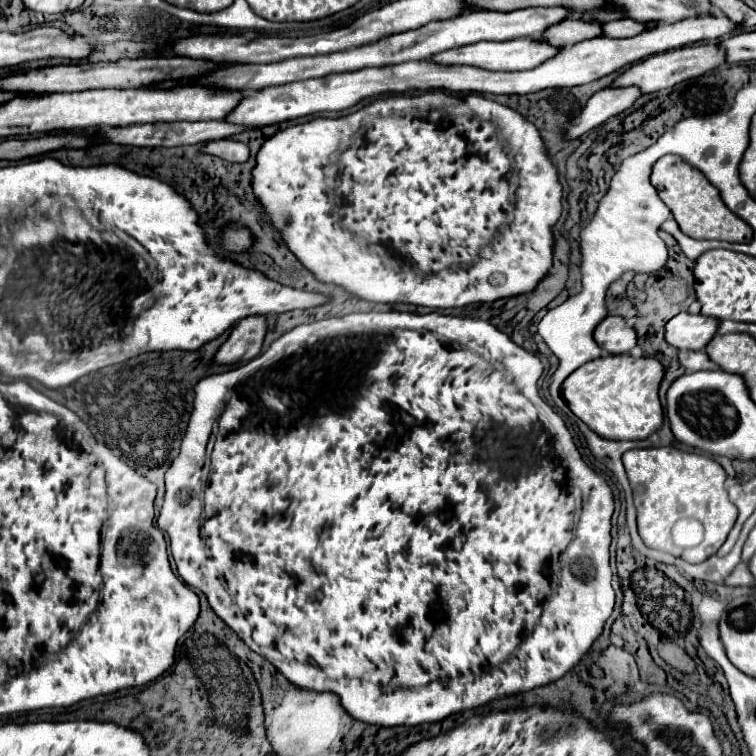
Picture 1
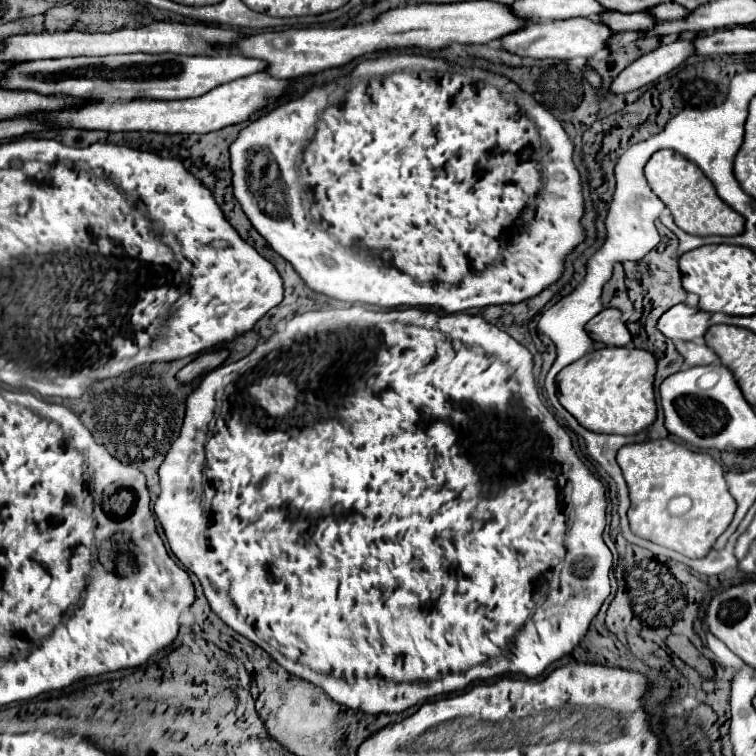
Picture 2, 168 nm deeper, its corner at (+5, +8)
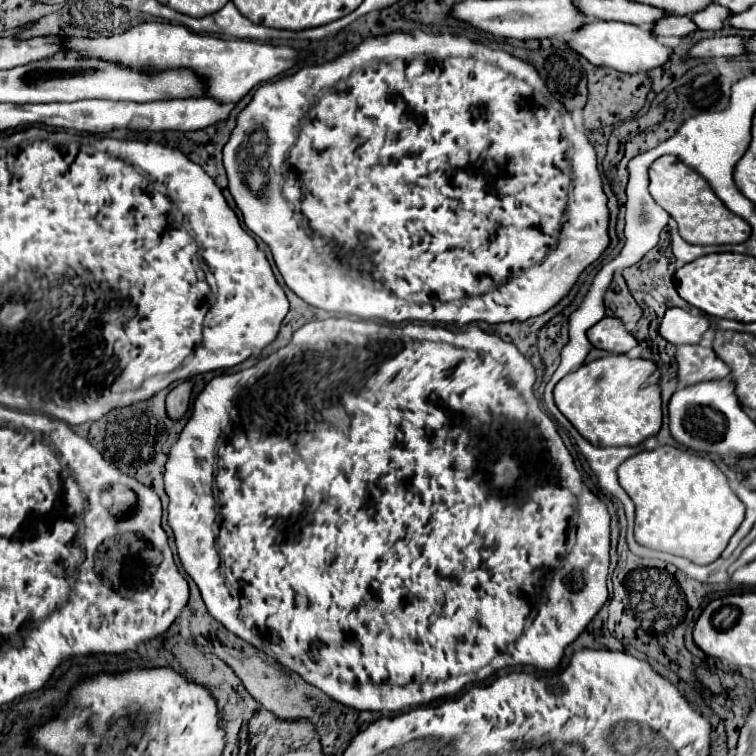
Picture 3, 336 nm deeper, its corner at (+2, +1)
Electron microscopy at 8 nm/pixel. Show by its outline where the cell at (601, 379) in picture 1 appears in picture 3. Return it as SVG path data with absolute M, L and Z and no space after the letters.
M608 355L568 373L554 387L554 401L560 413L594 445L638 445L656 435L662 427L660 371L654 361Z

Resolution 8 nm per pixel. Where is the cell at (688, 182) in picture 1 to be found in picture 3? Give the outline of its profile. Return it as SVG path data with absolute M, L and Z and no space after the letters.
M664 155L650 165L650 195L664 207L678 223L678 233L684 241L694 245L728 245L742 243L750 237L750 225L742 217L734 215L714 195L710 185L692 167L680 161L672 163L672 155Z

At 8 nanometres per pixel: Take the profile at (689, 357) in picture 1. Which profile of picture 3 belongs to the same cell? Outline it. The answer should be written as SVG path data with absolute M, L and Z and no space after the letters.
M680 345L676 349L678 381L682 385L694 385L698 381L728 377L728 365L710 349L702 345Z

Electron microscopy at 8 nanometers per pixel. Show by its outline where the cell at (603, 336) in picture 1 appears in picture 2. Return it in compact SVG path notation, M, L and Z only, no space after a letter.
M605 308L587 322L587 332L593 340L609 346L625 346L631 342L631 334L621 320L621 312L615 308Z

